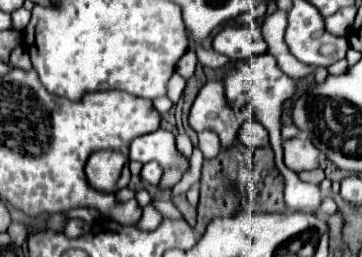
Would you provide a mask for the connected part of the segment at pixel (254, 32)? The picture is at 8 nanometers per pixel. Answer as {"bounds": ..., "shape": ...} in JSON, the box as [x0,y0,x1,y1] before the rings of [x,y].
{"bounds":[213,23,269,61],"shape":[[[245,23],[223,27],[213,39],[213,49],[227,55],[231,61],[243,61],[267,53],[269,47],[263,39],[261,25]]]}

